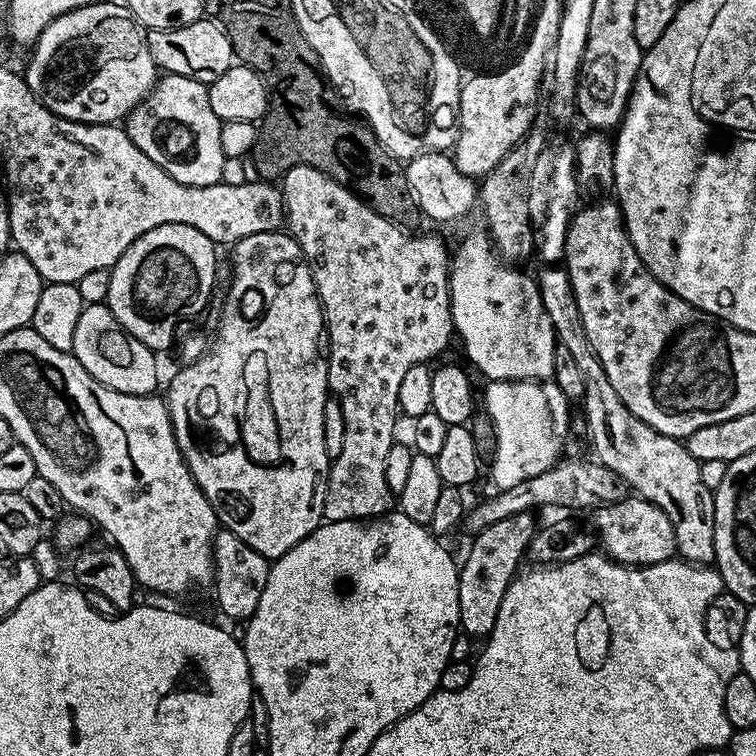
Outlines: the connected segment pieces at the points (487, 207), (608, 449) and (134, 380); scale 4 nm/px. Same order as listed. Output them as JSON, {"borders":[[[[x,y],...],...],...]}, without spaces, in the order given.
{"borders":[[[[540,126],[533,127],[478,184],[478,208],[481,213],[484,211],[486,231],[492,237],[497,253],[513,266],[523,265],[523,260],[534,252],[534,233],[530,222],[530,174],[545,143],[546,137]]],[[[544,266],[534,279],[542,306],[550,314],[554,334],[559,344],[570,350],[582,378],[586,378],[586,390],[582,407],[584,420],[588,423],[588,436],[592,439],[595,459],[602,466],[614,470],[618,478],[628,483],[629,489],[639,499],[648,500],[670,518],[674,526],[676,551],[689,564],[708,566],[715,561],[714,550],[714,492],[702,482],[701,463],[691,456],[690,450],[677,437],[667,436],[654,426],[642,422],[618,398],[602,362],[594,354],[586,338],[586,326],[582,326],[582,314],[578,314],[578,302],[574,302],[574,290],[570,286],[568,269],[563,266]]],[[[107,303],[85,304],[82,318],[78,318],[78,326],[74,329],[74,346],[71,353],[78,362],[82,362],[82,366],[90,375],[110,390],[135,396],[151,396],[157,391],[157,353],[138,342],[138,338],[131,336],[118,322],[118,318],[114,318]]]]}

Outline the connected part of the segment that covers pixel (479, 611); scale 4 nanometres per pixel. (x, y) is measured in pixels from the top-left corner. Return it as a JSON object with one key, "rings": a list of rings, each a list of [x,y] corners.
{"rings":[[[519,512],[486,530],[471,537],[472,545],[468,548],[468,557],[459,565],[458,578],[458,614],[460,615],[460,632],[471,638],[487,638],[494,632],[494,622],[498,618],[498,606],[506,598],[506,590],[514,577],[521,571],[520,559],[525,559],[528,544],[536,535],[537,525],[532,525],[532,512]]]}

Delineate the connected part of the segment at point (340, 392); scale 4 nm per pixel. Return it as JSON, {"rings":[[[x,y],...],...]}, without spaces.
{"rings":[[[299,164],[282,177],[284,194],[284,215],[287,231],[298,242],[302,254],[312,267],[312,277],[316,283],[316,293],[320,295],[320,307],[324,309],[326,325],[326,352],[328,348],[328,391],[342,406],[342,418],[346,422],[346,438],[342,441],[342,454],[331,461],[328,470],[328,489],[324,503],[324,520],[370,520],[385,515],[394,508],[394,494],[390,486],[386,486],[386,458],[390,454],[390,446],[397,443],[396,416],[398,417],[398,386],[402,386],[402,378],[414,366],[427,365],[451,340],[454,340],[452,326],[452,303],[448,293],[448,269],[450,267],[450,248],[447,248],[436,236],[412,236],[411,231],[399,228],[392,221],[382,218],[370,206],[366,206],[348,188],[343,188],[336,180],[331,180],[322,170],[314,166]]]}

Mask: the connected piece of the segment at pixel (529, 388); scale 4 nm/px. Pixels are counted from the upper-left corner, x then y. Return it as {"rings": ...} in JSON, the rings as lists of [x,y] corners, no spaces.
{"rings":[[[494,380],[487,387],[484,408],[492,419],[492,432],[496,435],[492,480],[497,489],[513,488],[518,482],[542,474],[561,459],[570,402],[556,384],[542,380]]]}

